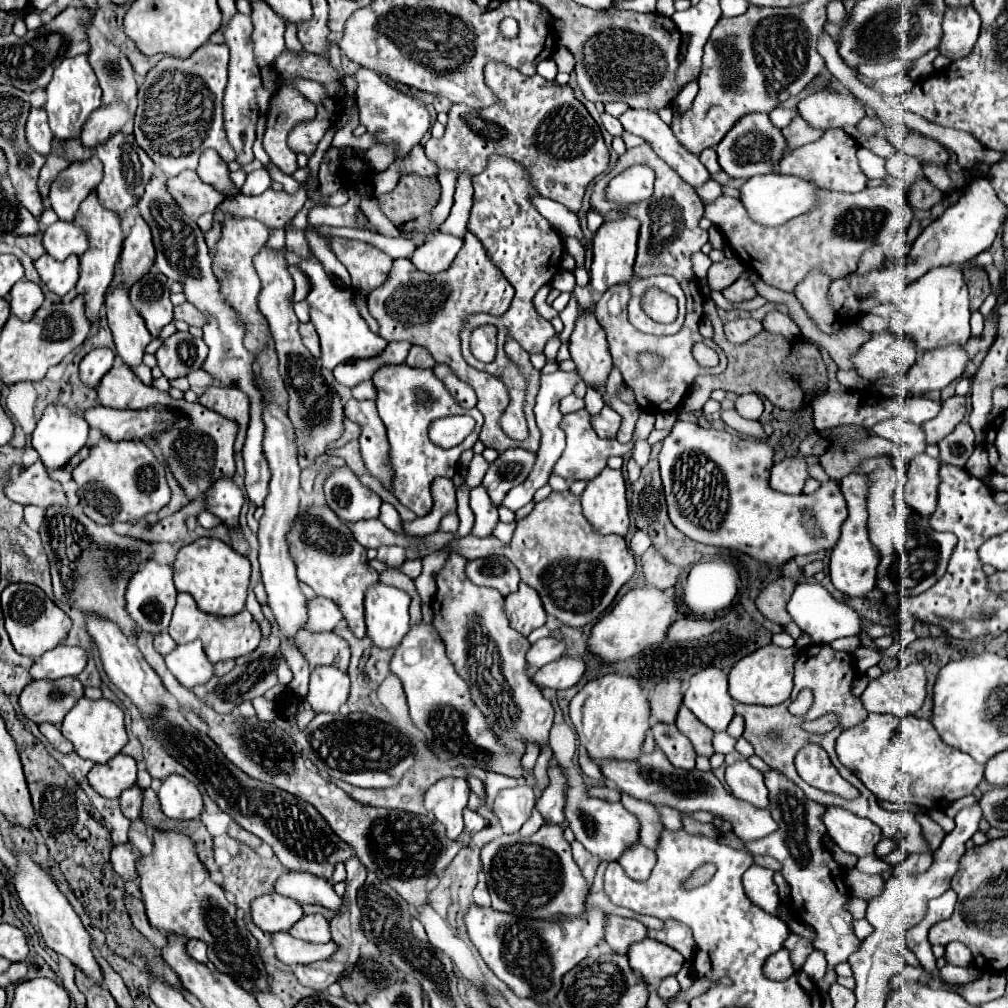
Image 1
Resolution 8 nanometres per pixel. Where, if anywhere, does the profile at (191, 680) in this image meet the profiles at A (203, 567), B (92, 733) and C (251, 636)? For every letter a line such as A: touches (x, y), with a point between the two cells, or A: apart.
A: apart
B: apart
C: touches (202, 647)

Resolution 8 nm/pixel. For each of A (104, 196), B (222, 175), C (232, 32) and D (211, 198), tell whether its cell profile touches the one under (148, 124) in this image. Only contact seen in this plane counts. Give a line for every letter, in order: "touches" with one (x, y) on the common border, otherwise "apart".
A: touches (144, 151)
B: touches (213, 150)
C: touches (222, 102)
D: touches (180, 172)

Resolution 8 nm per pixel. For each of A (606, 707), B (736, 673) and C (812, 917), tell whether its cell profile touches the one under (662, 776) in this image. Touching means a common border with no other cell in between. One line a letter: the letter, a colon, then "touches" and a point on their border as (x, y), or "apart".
A: touches (621, 760)
B: apart
C: touches (769, 833)

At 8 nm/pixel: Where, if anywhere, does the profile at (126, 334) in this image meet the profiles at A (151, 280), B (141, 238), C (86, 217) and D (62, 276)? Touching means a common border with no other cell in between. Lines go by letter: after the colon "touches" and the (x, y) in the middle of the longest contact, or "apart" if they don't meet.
A: touches (140, 314)
B: touches (120, 284)
C: touches (105, 299)
D: apart

